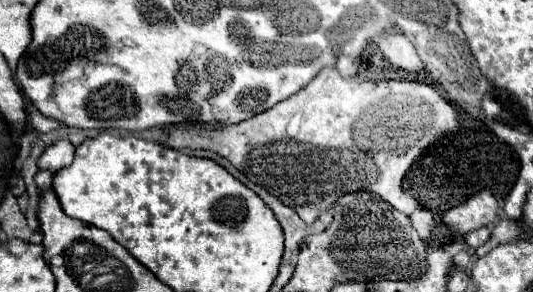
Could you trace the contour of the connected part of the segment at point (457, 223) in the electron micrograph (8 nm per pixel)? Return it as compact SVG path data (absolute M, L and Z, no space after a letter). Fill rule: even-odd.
M483 190L475 196L471 196L461 206L451 208L443 216L443 222L449 224L449 228L453 232L465 234L465 232L481 228L481 226L491 226L497 220L497 210L499 210L499 204L493 198L493 194L489 190Z

